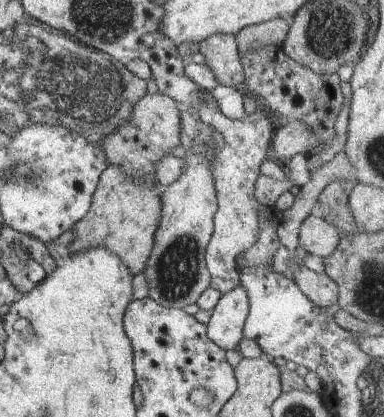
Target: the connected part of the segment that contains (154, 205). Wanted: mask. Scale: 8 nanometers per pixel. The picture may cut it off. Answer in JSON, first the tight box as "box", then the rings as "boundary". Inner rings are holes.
{"box":[64,166,161,277],"boundary":[[[108,166],[100,174],[97,190],[94,192],[88,213],[73,225],[74,239],[64,253],[72,255],[92,248],[106,248],[120,258],[128,273],[134,277],[136,274],[141,273],[150,255],[153,237],[159,226],[160,212],[161,197],[157,195],[154,181],[146,182],[122,172],[116,166]]]}

